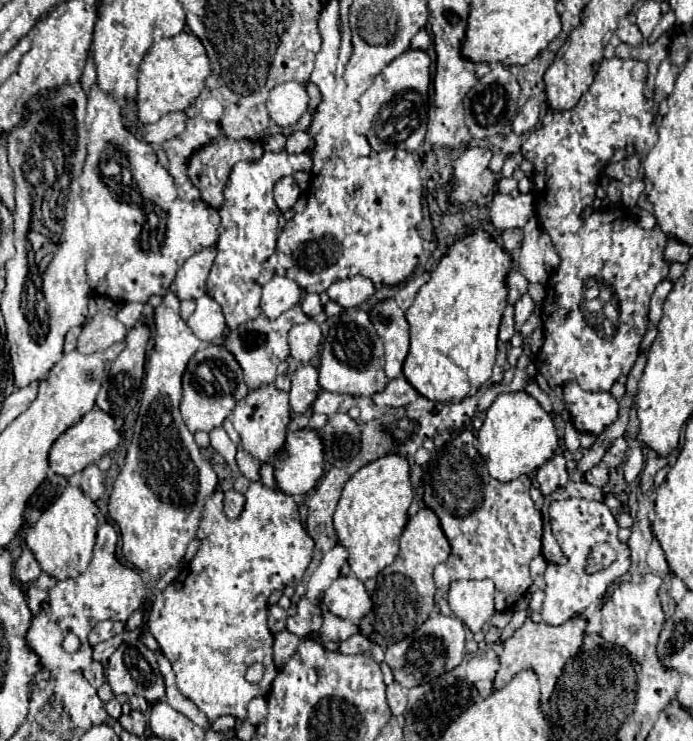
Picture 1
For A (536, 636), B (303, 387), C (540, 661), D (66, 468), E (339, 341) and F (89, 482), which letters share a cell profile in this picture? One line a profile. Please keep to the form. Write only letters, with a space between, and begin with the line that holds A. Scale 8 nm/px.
A C
B
D
E
F

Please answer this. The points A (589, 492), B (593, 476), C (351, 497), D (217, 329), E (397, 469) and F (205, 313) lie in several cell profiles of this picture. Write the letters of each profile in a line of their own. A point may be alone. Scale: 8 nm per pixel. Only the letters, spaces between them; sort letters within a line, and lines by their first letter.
A
B
C E
D F

